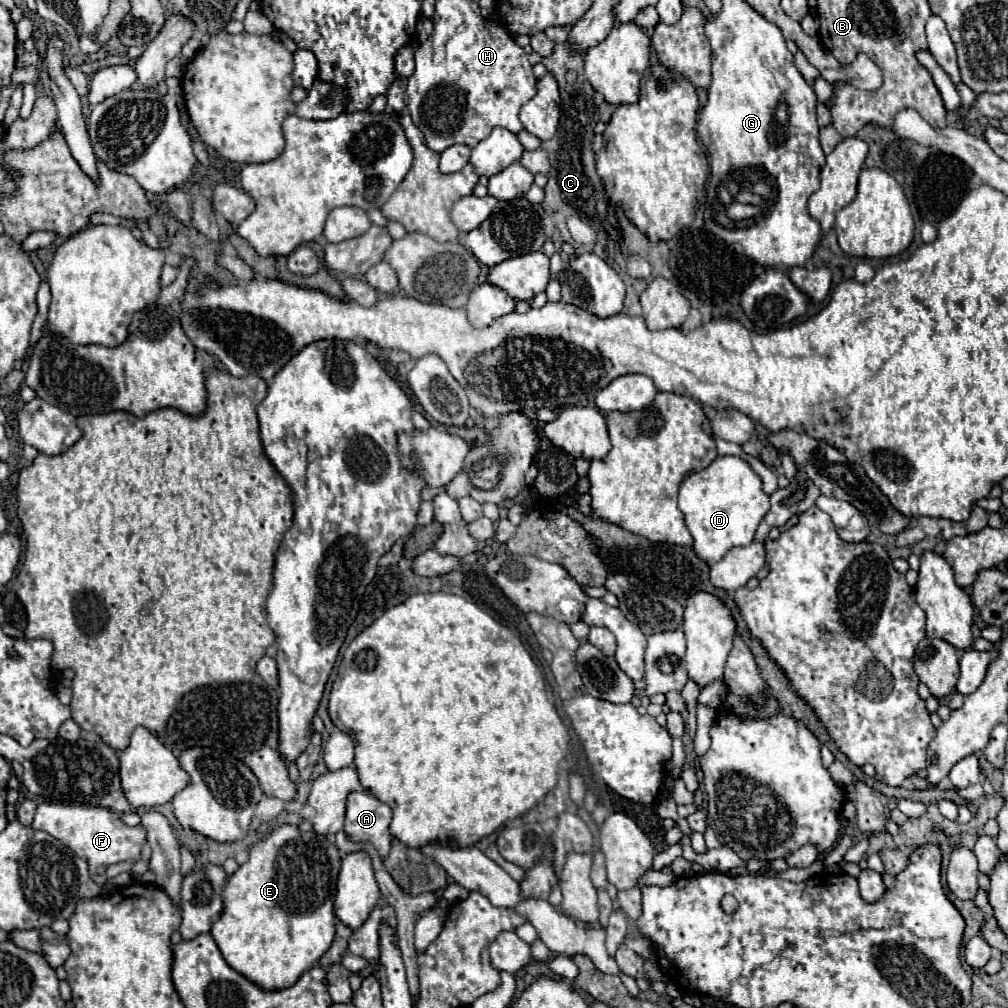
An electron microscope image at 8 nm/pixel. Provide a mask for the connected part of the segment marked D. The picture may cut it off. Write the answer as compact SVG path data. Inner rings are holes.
M718 457L710 467L682 481L678 509L684 513L686 527L694 537L694 553L710 565L720 561L732 547L752 543L758 523L770 509L770 497L762 491L760 477L744 459Z

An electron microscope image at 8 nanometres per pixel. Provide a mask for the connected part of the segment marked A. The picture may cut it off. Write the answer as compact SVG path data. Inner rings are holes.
M352 791L346 799L346 825L344 833L350 841L370 841L382 859L390 853L392 835L388 831L392 809L378 801L368 791Z

